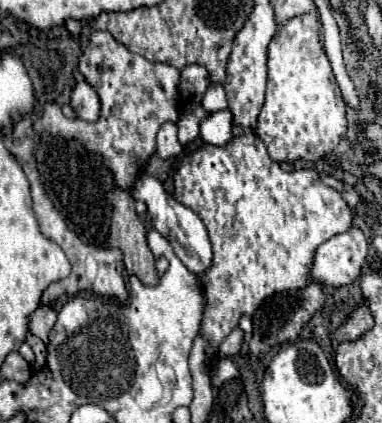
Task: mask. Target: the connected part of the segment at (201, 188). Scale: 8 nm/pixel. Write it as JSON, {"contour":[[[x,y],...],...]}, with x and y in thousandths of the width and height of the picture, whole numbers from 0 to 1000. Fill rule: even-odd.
{"contour":[[[657,312],[615,322],[615,331],[584,350],[537,340],[495,364],[458,407],[458,468],[531,520],[558,577],[558,624],[526,652],[542,709],[526,785],[552,809],[552,846],[568,837],[568,813],[620,775],[631,742],[662,747],[678,719],[720,690],[804,681],[825,591],[866,558],[908,548],[924,525],[919,492],[898,463],[851,440],[819,397],[741,407],[730,388],[704,374],[694,340]]]}

